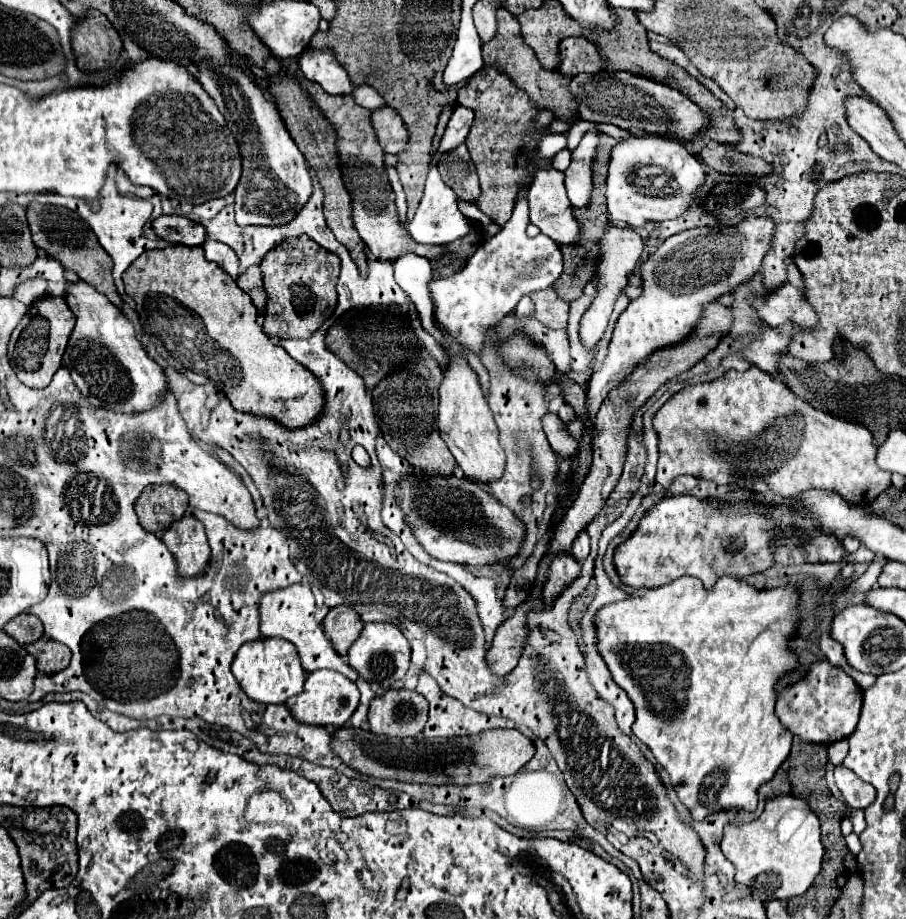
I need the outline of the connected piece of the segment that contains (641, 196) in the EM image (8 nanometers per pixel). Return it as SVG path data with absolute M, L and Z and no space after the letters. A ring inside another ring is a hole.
M631 135L621 141L611 151L609 175L607 175L607 209L613 221L627 223L637 229L649 221L667 221L681 217L691 203L697 199L697 189L705 183L703 165L675 139L659 137L659 135Z

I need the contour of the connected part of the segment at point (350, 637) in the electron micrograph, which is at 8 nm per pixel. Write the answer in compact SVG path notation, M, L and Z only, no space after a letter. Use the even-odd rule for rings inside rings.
M345 605L331 609L327 613L327 617L323 619L323 631L331 639L333 649L339 655L347 655L349 647L361 635L361 629L363 629L363 621L361 621L359 613Z

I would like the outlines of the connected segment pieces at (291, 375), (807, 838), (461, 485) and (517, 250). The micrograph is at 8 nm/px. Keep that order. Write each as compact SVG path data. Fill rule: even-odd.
M171 245L167 249L145 251L123 273L123 283L125 293L137 303L143 331L157 347L157 353L191 383L221 385L221 393L237 411L275 419L287 429L307 427L323 413L325 399L321 383L301 363L289 357L283 347L269 341L257 323L257 309L251 299L217 263L205 259L203 247Z
M781 793L765 801L765 811L759 819L743 825L729 823L721 841L723 855L735 865L735 881L751 887L753 895L763 903L771 899L791 899L803 895L821 871L821 833L819 819L809 809L807 801L791 793Z
M415 471L415 477L405 479L401 487L397 489L397 499L401 501L401 509L405 511L407 523L411 525L415 537L419 543L431 551L435 559L451 561L459 565L495 565L513 559L519 553L519 547L523 545L523 521L515 517L515 513L495 501L483 485L471 483L469 479L459 477L425 477L423 473Z
M523 183L519 187L513 217L497 235L485 239L477 247L475 255L467 261L467 267L449 277L431 279L427 283L429 297L433 301L433 319L439 329L475 355L483 351L487 335L499 327L503 317L513 313L523 295L551 287L563 271L563 255L559 245L547 235L528 237L525 233L525 227L529 225L527 191L529 185Z

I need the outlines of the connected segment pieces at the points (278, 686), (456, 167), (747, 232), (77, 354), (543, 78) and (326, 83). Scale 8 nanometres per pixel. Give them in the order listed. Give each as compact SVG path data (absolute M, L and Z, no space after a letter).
M257 639L241 645L233 661L233 675L241 689L257 703L285 703L289 697L299 695L305 683L305 671L293 643L285 639Z
M459 145L457 149L445 153L439 161L439 173L441 179L455 191L455 195L463 201L477 203L481 189L475 165L467 153L465 145Z
M747 215L741 223L731 227L695 227L675 233L641 263L639 275L643 279L643 293L619 315L613 339L609 343L609 353L589 383L589 419L595 417L607 393L615 389L639 363L645 363L653 351L667 345L671 347L689 337L707 303L731 293L735 287L751 281L761 271L761 263L771 247L773 233L773 219Z
M85 281L67 283L65 301L75 315L75 327L63 355L63 367L71 371L83 397L91 405L115 413L141 413L155 407L161 401L167 379L137 341L131 321Z
M499 9L497 11L497 23L499 23L499 31L495 35L495 39L491 39L489 43L485 43L483 47L483 59L485 65L497 65L503 73L507 73L511 77L513 83L517 83L519 87L523 87L523 91L527 91L527 95L531 97L533 103L537 103L543 109L551 109L555 115L559 117L571 117L577 111L577 103L573 93L569 91L569 83L571 79L563 77L559 71L547 71L539 65L533 49L523 41L521 31L519 31L519 23L517 19L505 11Z
M307 47L299 57L299 69L305 79L319 83L329 95L347 95L353 91L353 83L347 71L337 63L331 49Z

